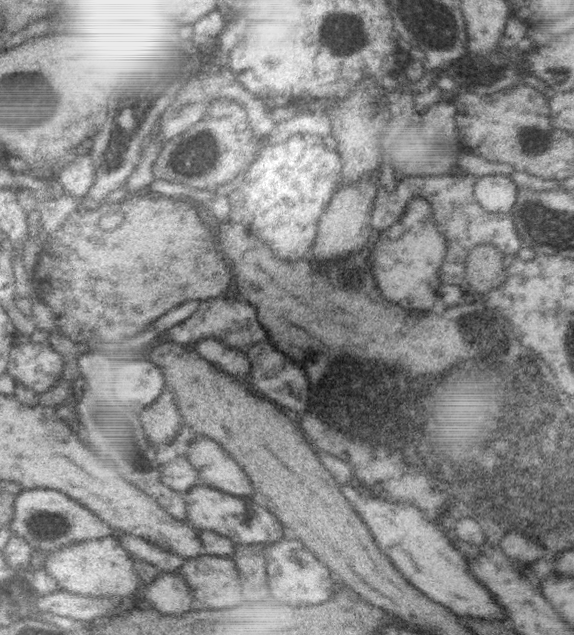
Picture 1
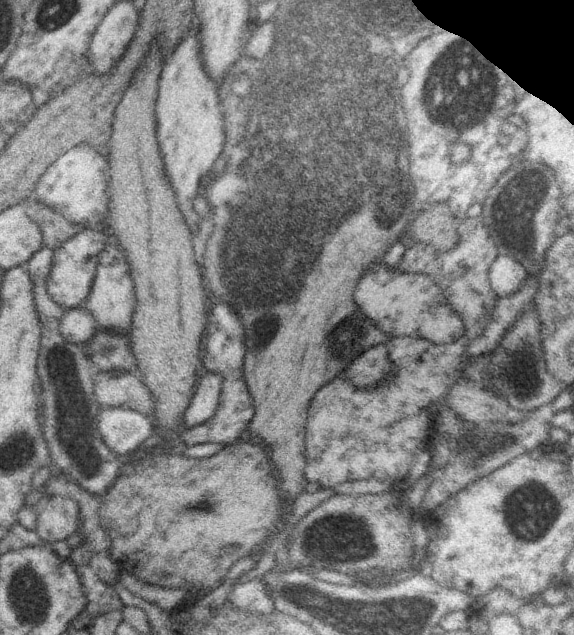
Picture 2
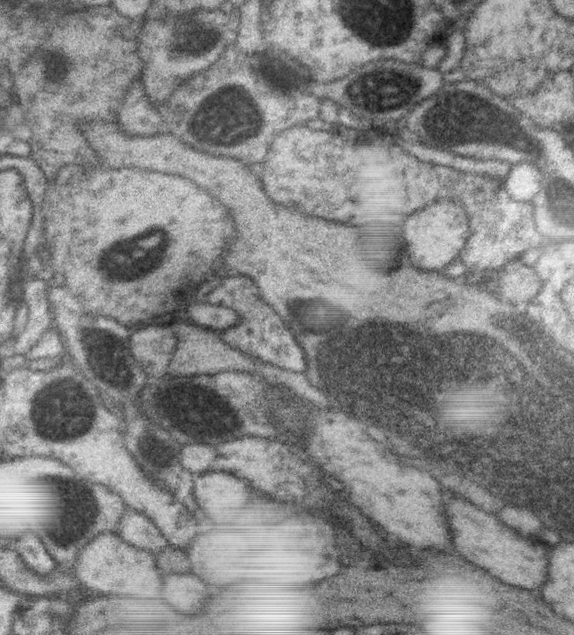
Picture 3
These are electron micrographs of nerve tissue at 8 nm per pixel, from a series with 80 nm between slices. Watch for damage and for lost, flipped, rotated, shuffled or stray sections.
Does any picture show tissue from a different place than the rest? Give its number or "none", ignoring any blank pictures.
none

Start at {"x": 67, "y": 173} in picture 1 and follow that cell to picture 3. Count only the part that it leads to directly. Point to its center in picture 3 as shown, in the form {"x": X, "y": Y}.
{"x": 138, "y": 118}

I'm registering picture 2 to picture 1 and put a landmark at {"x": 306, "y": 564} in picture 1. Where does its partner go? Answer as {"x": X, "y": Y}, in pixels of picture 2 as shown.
{"x": 96, "y": 182}

